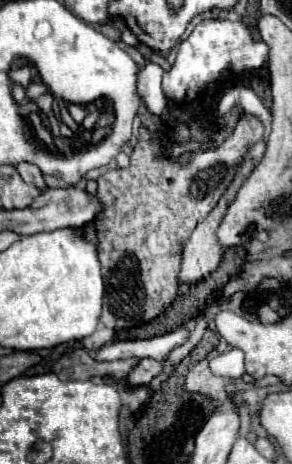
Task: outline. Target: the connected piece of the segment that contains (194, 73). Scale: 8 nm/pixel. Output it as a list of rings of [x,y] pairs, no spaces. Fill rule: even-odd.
[[[204,21],[200,23],[192,35],[178,45],[178,55],[174,67],[164,73],[162,89],[168,99],[179,104],[195,101],[203,93],[208,83],[218,81],[224,71],[231,75],[247,75],[264,67],[268,61],[268,47],[262,41],[254,41],[254,35],[242,21]]]

